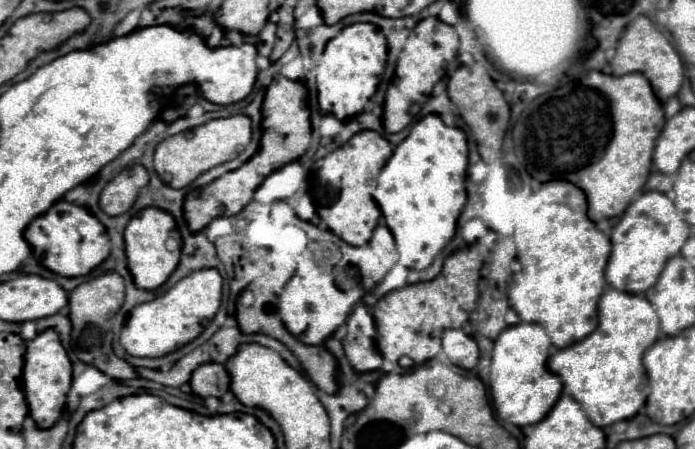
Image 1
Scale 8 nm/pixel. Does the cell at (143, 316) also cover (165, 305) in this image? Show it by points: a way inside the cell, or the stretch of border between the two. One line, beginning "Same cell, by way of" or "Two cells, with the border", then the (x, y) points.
Same cell, by way of (157, 305)

